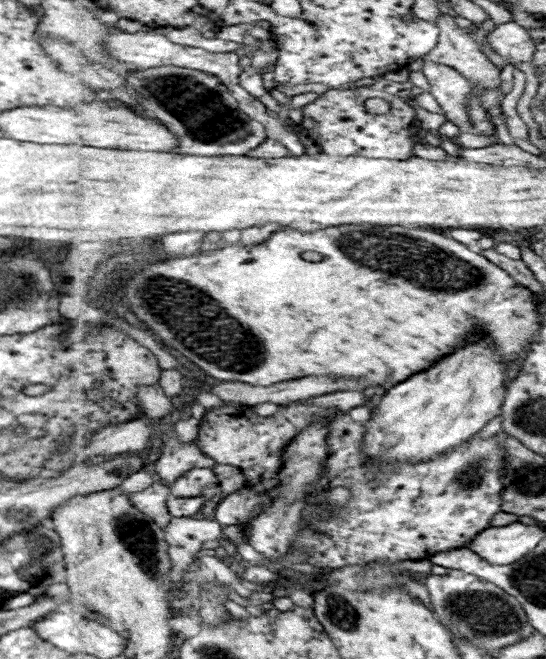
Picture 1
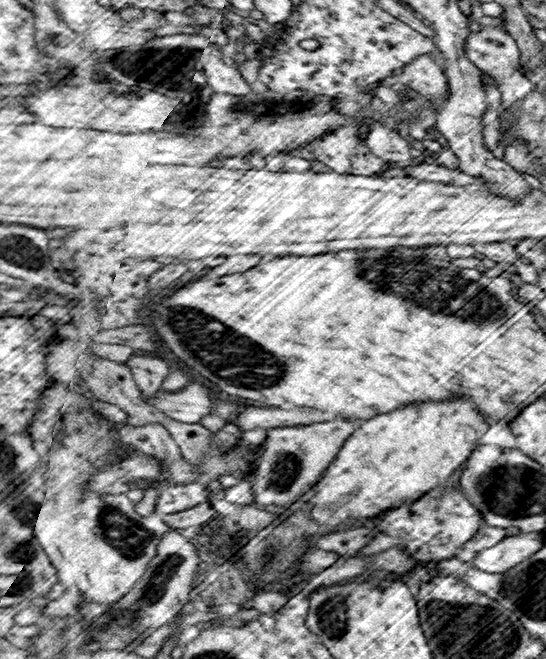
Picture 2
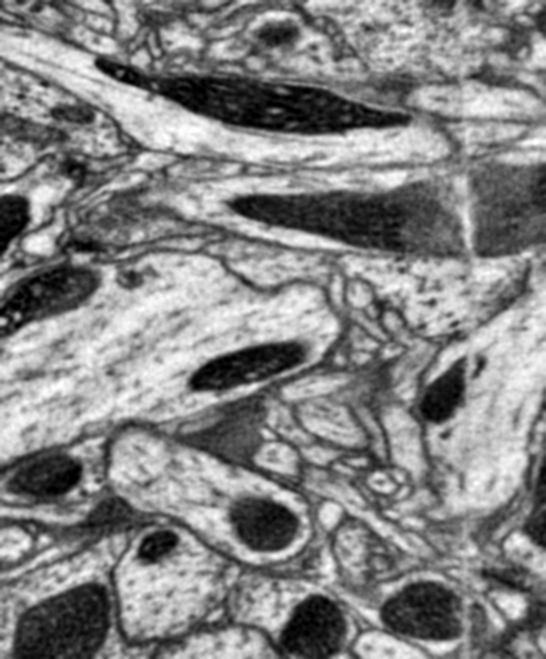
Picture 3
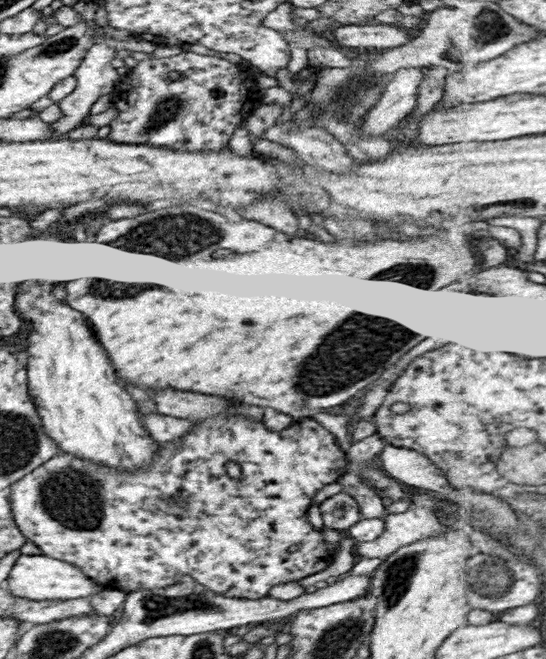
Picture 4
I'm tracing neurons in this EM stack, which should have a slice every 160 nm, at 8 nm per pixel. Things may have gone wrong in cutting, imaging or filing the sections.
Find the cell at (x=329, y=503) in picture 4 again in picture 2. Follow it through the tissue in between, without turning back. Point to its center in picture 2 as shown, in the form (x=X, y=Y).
(x=176, y=498)

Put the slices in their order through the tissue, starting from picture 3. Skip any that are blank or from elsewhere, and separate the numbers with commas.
3, 2, 1, 4

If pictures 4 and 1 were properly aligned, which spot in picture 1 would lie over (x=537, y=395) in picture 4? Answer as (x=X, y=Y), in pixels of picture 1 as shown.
(x=8, y=365)

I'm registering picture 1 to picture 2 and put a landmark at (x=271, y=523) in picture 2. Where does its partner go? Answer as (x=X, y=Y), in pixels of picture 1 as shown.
(x=277, y=507)

